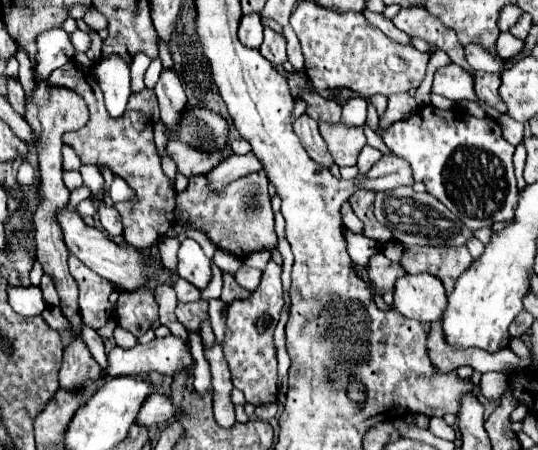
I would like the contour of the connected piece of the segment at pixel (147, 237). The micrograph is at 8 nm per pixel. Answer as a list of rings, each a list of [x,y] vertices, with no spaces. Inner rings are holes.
[[[68,62],[68,66],[54,70],[48,82],[52,86],[68,86],[88,103],[90,110],[88,124],[80,130],[66,132],[64,142],[74,146],[82,164],[96,164],[96,166],[106,164],[112,172],[116,172],[130,184],[130,188],[136,192],[136,200],[114,204],[121,217],[124,240],[130,246],[152,246],[174,222],[176,190],[174,180],[170,180],[160,168],[160,156],[154,146],[150,118],[142,112],[126,112],[122,118],[108,116],[98,82],[94,78],[92,82],[90,80],[86,82],[86,78],[82,76],[82,72],[74,62]]]

